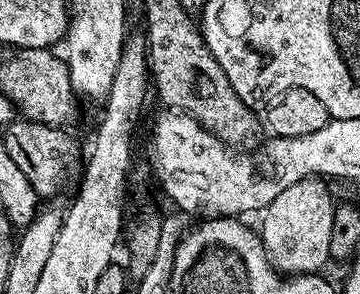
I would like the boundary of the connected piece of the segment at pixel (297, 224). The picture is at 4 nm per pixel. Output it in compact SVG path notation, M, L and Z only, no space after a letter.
M317 176L305 177L292 183L261 214L260 236L270 264L282 275L318 273L331 260L330 244L336 201L330 198L330 189L325 180Z

